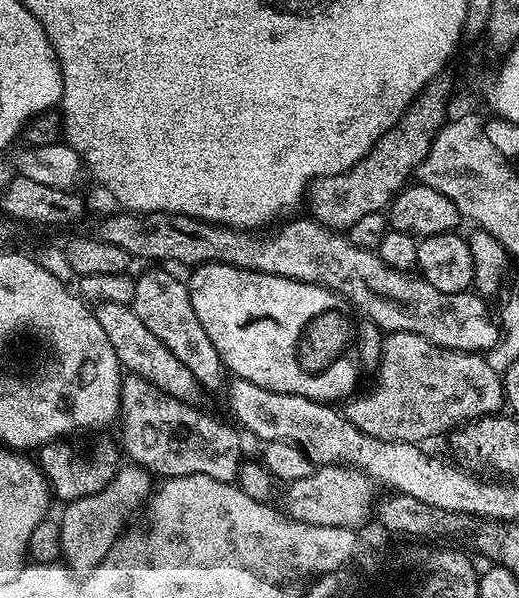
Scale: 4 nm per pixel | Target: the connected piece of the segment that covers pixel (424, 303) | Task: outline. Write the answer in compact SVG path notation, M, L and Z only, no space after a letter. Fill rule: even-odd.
M120 210L118 214L107 215L100 221L97 238L109 245L117 245L117 249L125 249L125 253L136 260L168 259L171 263L184 263L187 269L194 269L201 263L228 263L246 271L260 271L266 275L280 275L293 281L312 283L336 291L363 318L370 319L380 332L417 333L425 337L425 341L445 349L486 353L500 342L500 324L483 312L484 296L471 289L461 293L441 293L441 289L433 289L433 285L429 285L421 277L385 265L383 258L375 251L366 251L353 245L346 234L324 227L323 224L315 222L314 218L295 219L292 223L269 232L268 235L259 235L263 233L252 233L250 230L237 227L223 227L220 223L206 223L200 219L164 211L141 215L138 211Z

